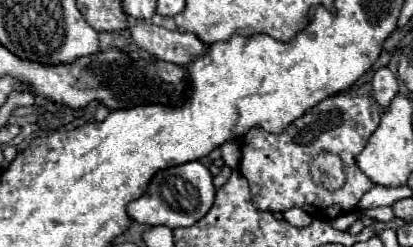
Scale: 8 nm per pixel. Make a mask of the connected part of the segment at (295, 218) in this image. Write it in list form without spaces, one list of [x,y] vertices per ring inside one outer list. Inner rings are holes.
[[[288,209],[282,215],[290,225],[296,225],[296,227],[306,227],[312,221],[312,217],[308,217],[308,213],[304,213],[302,209]]]

